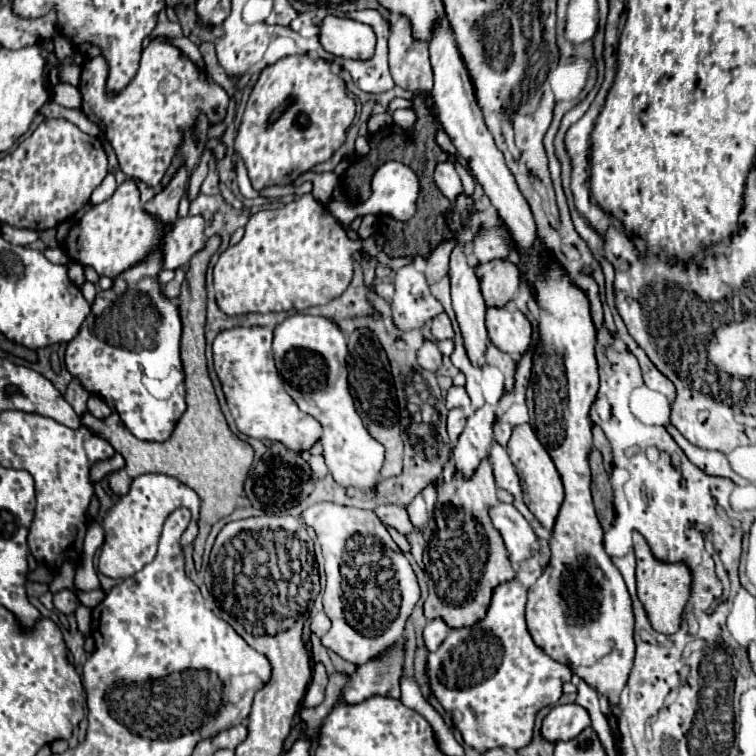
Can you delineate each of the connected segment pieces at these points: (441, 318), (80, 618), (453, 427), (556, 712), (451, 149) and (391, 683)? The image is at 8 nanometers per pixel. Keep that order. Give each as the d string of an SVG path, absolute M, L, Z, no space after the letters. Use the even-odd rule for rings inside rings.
M446 312L438 314L436 318L432 318L430 326L432 326L432 334L434 334L434 338L436 338L436 340L454 338L454 328L452 328L452 322L450 322L450 318L448 318L448 314L446 314Z
M80 604L75 612L75 618L77 621L78 630L83 635L90 633L92 621L91 609Z
M452 408L448 412L448 434L450 434L450 440L456 440L462 432L466 424L466 414L462 412L462 408Z
M564 704L564 706L554 706L546 714L540 732L544 740L558 742L576 738L586 726L590 726L588 712L578 704Z
M438 126L438 130L436 130L436 144L438 144L444 152L448 152L450 156L456 156L456 154L458 154L458 152L456 152L456 146L452 144L450 136L446 134L446 130L444 130L442 126Z
M404 640L384 650L380 656L360 664L350 676L350 686L340 694L342 704L360 704L372 696L400 698L400 678L404 676Z

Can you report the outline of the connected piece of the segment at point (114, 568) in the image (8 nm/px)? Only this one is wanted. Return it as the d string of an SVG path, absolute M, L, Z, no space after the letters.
M164 474L138 476L132 482L130 492L126 496L122 496L110 508L108 516L102 522L106 540L102 544L102 554L100 554L100 562L98 562L100 572L110 578L130 578L136 572L140 572L146 564L150 564L156 556L156 546L158 546L160 532L162 532L162 524L176 508L188 508L192 512L190 526L182 538L182 544L188 546L194 542L194 538L198 534L198 508L200 508L198 494L172 476L164 476Z

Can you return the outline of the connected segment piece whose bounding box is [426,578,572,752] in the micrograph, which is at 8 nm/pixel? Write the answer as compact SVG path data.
M520 580L502 582L492 592L492 602L482 620L472 626L450 628L446 640L438 650L430 652L426 658L426 678L432 694L440 700L444 710L450 714L452 724L460 730L464 742L478 752L486 752L496 746L508 746L512 750L524 748L532 738L536 712L544 706L556 704L562 696L562 684L570 682L570 666L552 660L542 648L538 648L526 628L526 594L528 588Z

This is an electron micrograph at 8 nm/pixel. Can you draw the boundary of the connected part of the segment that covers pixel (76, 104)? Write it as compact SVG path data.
M60 82L52 88L52 100L66 108L80 108L80 104L82 104L80 90L68 82Z

